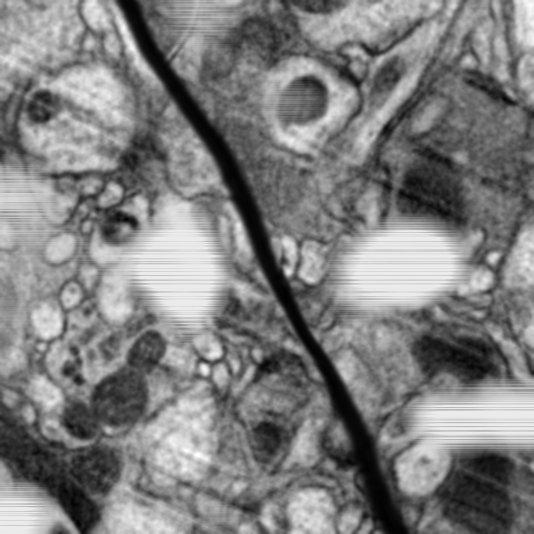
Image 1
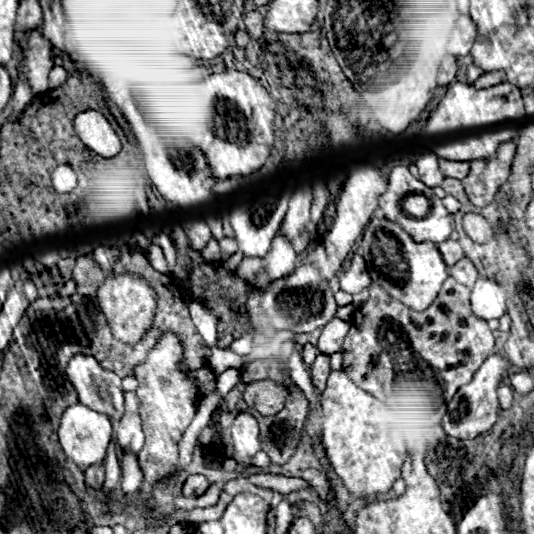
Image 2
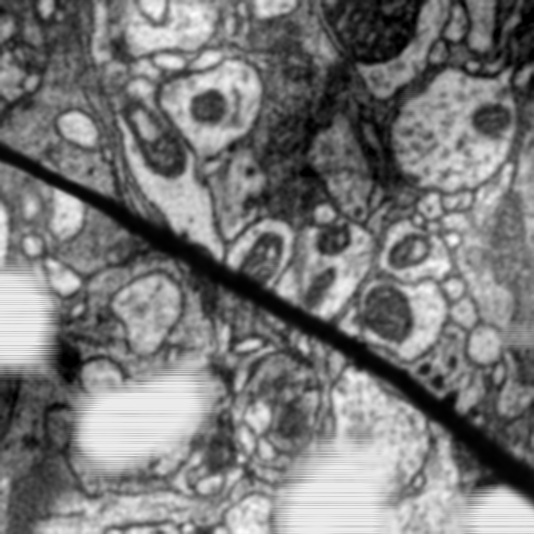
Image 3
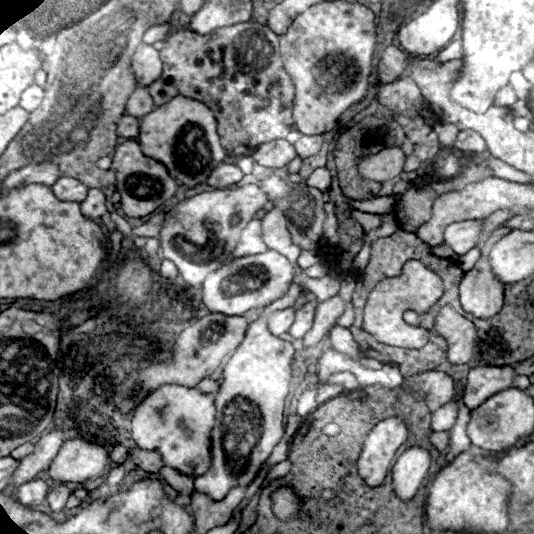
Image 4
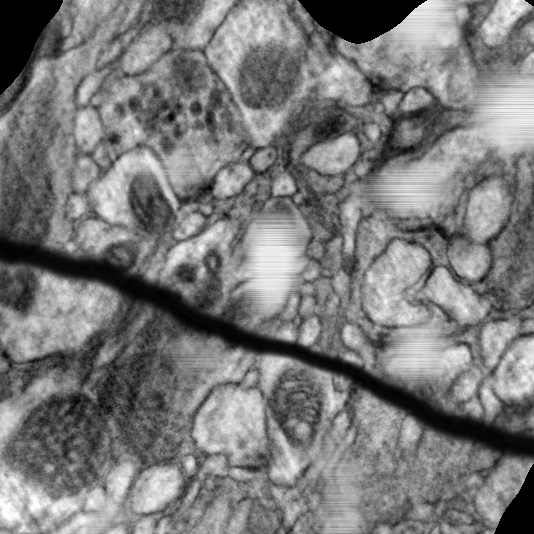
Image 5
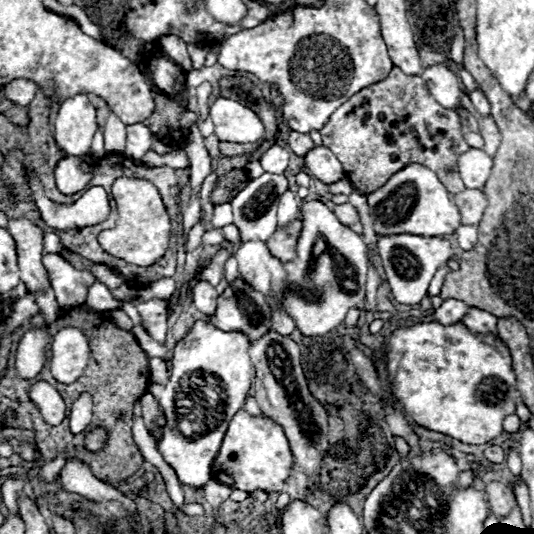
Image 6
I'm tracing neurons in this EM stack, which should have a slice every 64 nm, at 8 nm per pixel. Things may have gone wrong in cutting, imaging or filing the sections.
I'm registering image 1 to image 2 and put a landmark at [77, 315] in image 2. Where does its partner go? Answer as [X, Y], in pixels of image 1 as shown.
[440, 345]

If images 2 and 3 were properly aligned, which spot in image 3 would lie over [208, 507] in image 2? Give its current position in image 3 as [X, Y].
[219, 503]

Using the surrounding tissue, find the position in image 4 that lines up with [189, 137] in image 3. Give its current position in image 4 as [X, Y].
[212, 421]

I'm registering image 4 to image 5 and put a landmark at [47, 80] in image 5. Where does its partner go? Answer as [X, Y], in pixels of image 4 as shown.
[121, 11]

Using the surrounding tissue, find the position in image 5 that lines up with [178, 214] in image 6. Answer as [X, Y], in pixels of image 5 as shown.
[360, 262]

